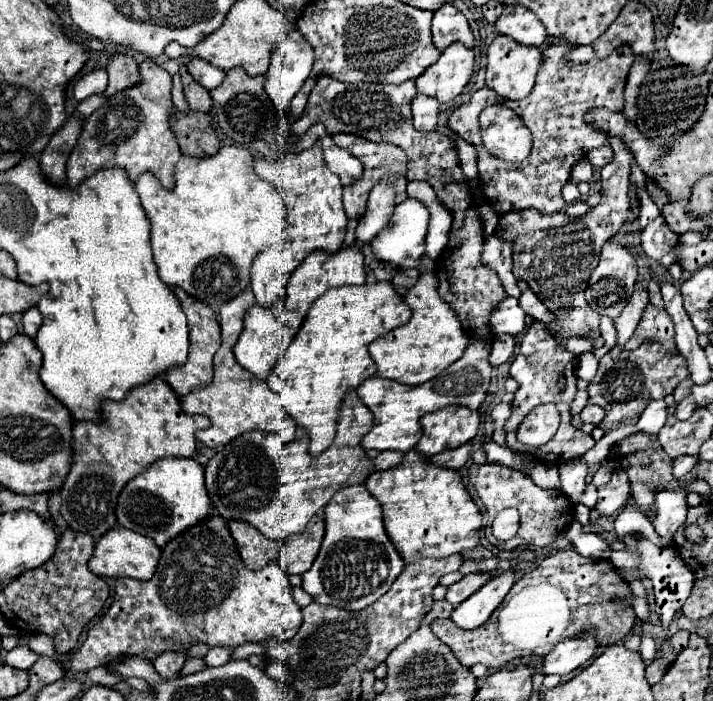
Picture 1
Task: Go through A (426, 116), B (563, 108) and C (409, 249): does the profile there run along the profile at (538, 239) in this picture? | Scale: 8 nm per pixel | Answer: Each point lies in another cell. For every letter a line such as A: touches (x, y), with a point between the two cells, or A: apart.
A: apart
B: touches (533, 208)
C: apart

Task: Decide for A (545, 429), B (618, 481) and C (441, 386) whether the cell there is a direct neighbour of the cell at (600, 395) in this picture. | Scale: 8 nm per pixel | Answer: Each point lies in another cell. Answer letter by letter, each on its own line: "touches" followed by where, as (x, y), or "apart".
A: apart
B: apart
C: apart

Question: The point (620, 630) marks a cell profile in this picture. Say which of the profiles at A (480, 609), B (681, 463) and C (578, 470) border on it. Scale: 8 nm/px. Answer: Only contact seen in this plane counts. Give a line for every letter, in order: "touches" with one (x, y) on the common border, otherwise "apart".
A: touches (489, 615)
B: apart
C: apart

